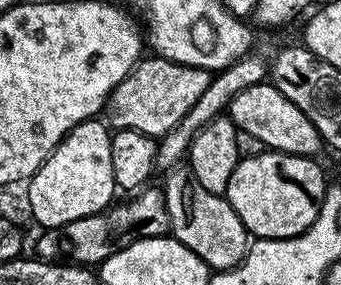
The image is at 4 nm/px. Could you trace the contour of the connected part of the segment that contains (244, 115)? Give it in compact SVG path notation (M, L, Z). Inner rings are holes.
M262 82L255 86L247 86L247 90L239 90L235 98L231 98L227 114L232 118L238 132L251 134L251 138L259 138L259 142L274 152L285 152L288 156L316 157L317 151L323 148L321 136L315 126L288 100L272 82Z

